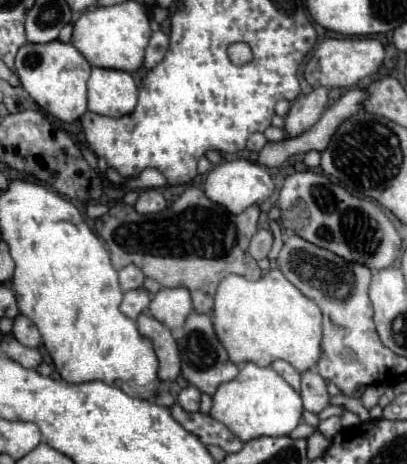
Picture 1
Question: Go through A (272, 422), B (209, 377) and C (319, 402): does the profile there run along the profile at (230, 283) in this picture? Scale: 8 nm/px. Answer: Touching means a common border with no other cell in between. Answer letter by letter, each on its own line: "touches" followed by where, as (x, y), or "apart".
A: touches (254, 363)
B: touches (221, 342)
C: touches (309, 369)

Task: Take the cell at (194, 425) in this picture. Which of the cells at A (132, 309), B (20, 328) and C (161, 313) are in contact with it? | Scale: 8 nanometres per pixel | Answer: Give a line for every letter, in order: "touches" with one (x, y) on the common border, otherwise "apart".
A: apart
B: apart
C: apart

